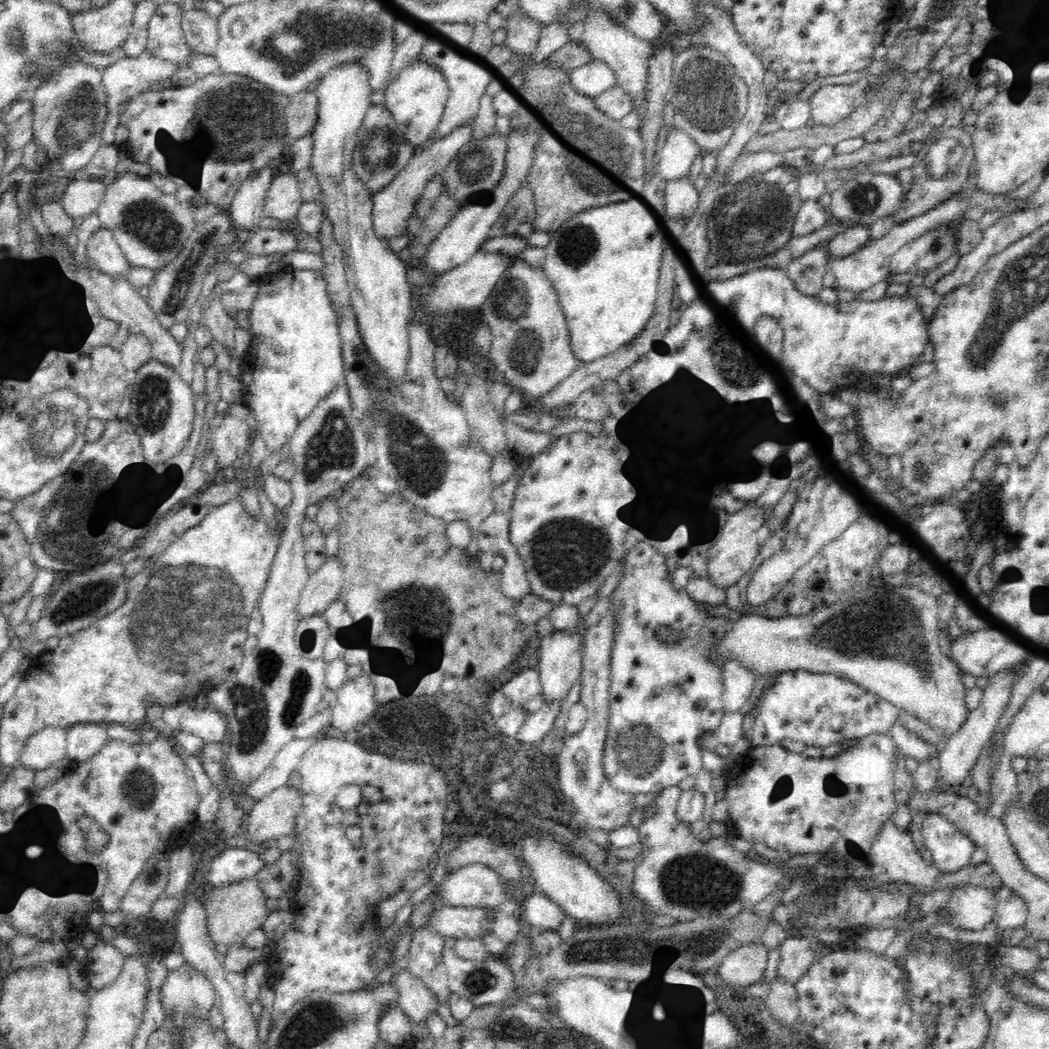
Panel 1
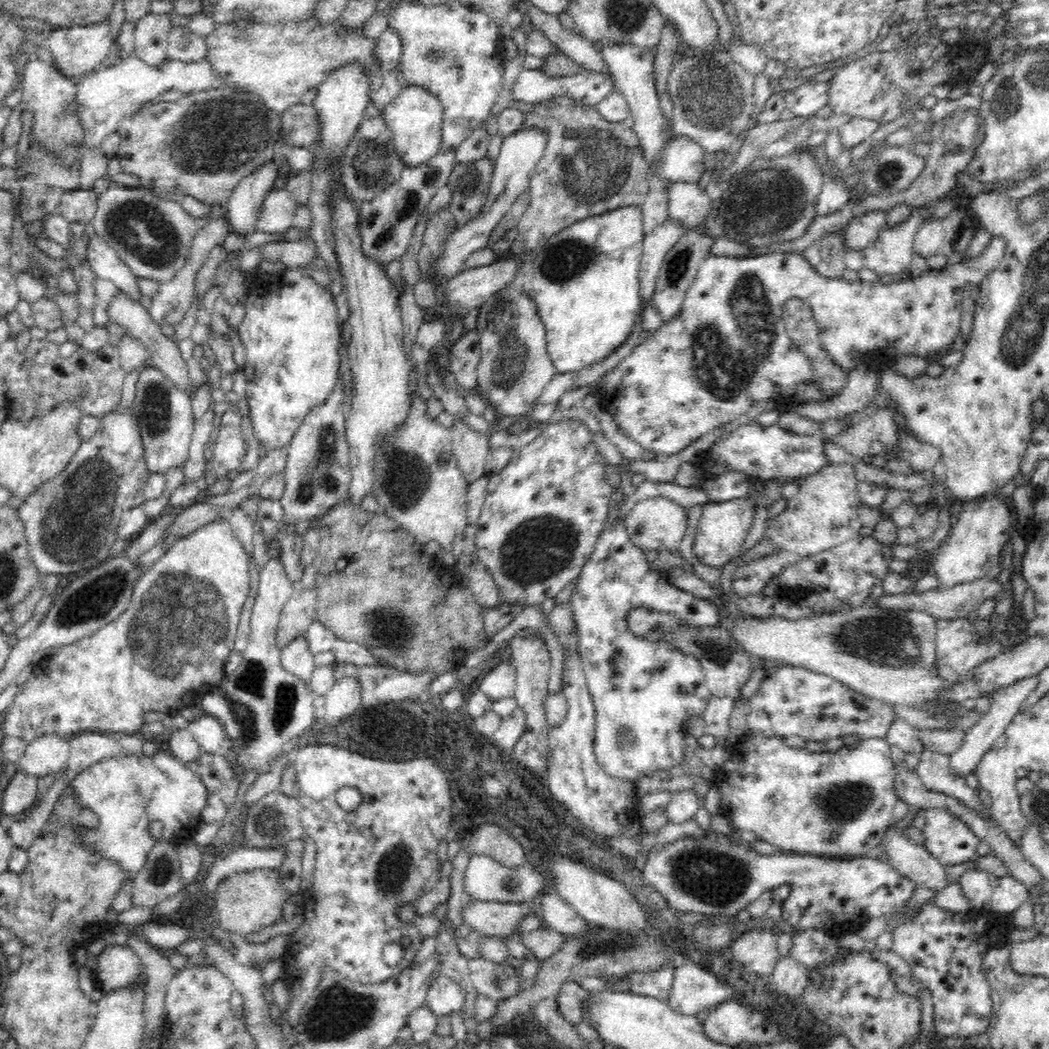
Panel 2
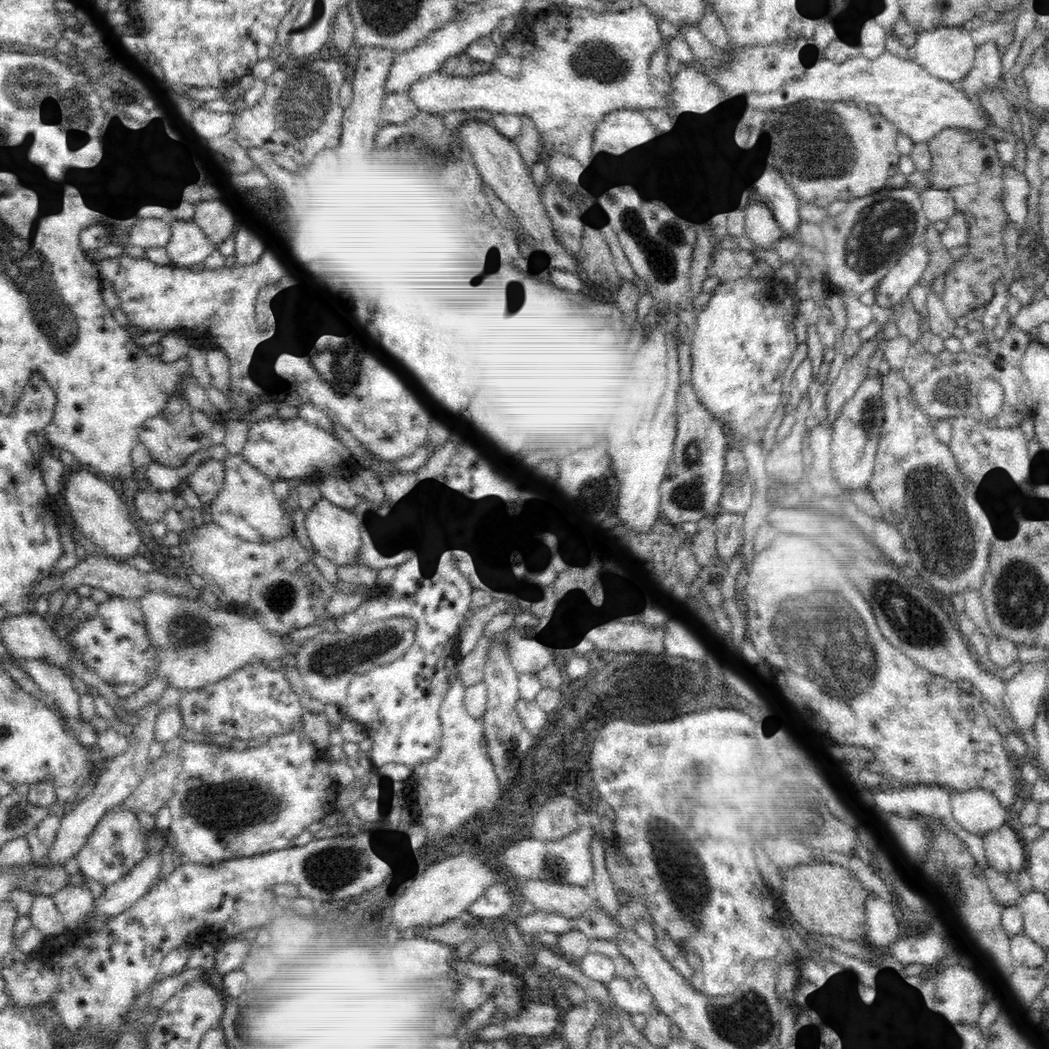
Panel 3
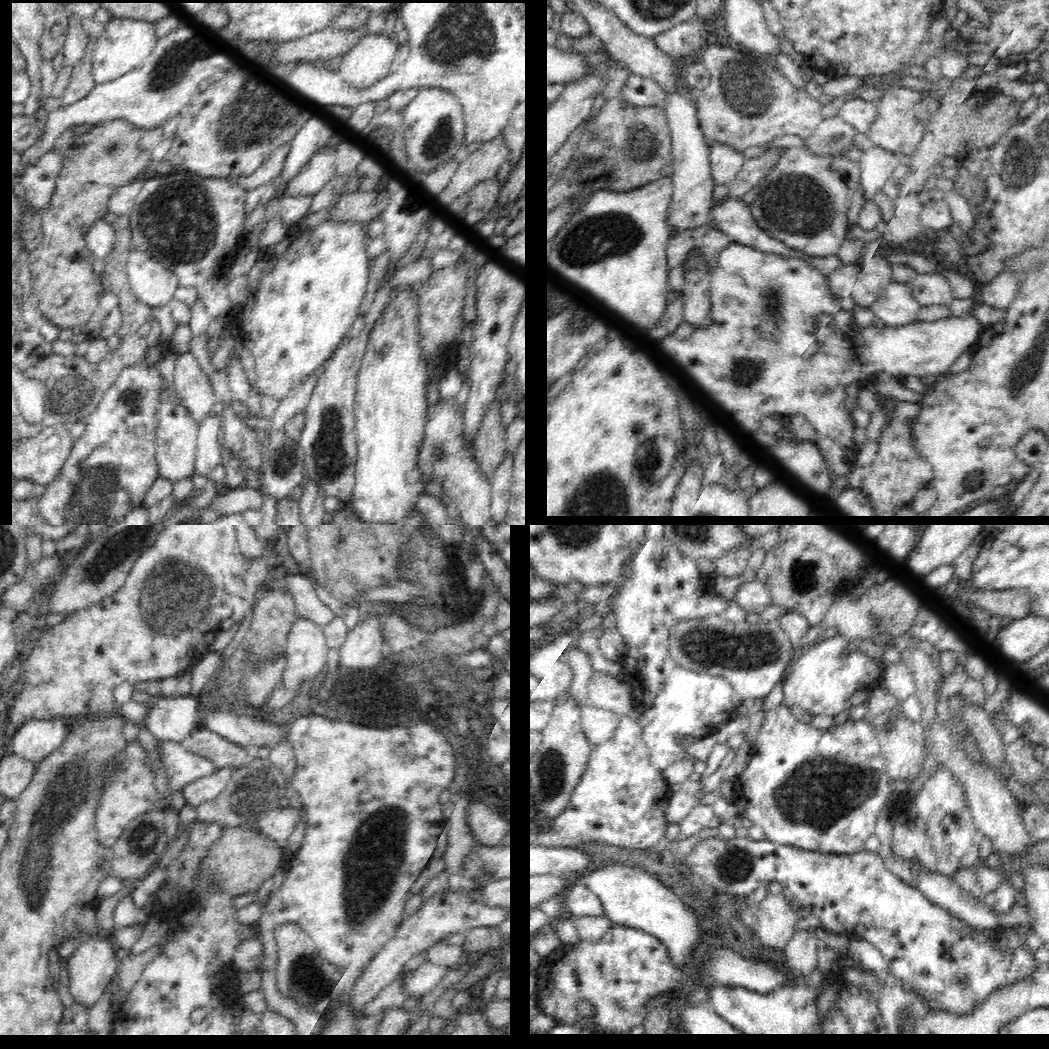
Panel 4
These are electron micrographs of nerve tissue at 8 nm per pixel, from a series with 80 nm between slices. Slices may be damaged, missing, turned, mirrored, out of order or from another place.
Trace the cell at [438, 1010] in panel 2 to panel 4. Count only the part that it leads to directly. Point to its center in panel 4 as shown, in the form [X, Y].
[420, 982]

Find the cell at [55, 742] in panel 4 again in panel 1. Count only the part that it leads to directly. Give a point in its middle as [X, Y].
[47, 747]

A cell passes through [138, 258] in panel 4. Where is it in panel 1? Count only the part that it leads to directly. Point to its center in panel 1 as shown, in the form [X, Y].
[107, 257]

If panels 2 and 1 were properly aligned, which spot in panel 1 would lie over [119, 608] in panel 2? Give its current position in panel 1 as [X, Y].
[124, 602]

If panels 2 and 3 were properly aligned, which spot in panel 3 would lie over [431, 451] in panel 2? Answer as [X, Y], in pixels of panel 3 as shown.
[580, 473]

